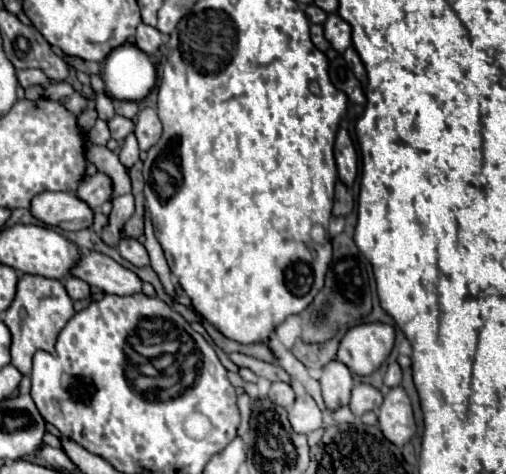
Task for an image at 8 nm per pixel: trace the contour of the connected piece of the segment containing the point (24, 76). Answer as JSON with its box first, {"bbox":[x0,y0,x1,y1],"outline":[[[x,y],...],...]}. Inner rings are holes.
{"bbox":[16,68,50,88],"outline":[[[30,68],[30,70],[18,70],[18,72],[16,72],[16,78],[18,78],[18,84],[20,84],[22,88],[34,86],[34,84],[40,84],[40,86],[44,86],[44,88],[50,86],[48,76],[46,76],[42,70],[36,70],[36,68]]]}

